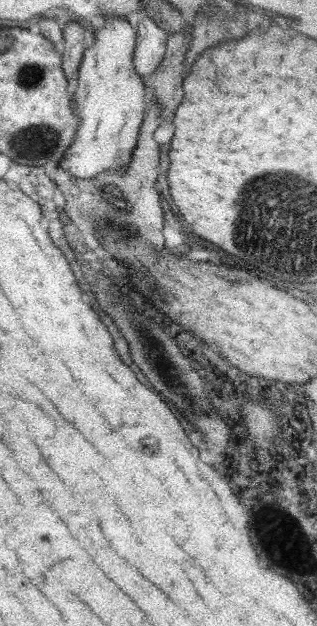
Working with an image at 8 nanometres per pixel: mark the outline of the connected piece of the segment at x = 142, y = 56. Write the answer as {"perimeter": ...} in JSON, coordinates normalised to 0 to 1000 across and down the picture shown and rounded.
{"perimeter":[[[464,26],[442,27],[432,38],[429,75],[420,102],[442,125],[486,112],[517,91],[524,51]]]}

